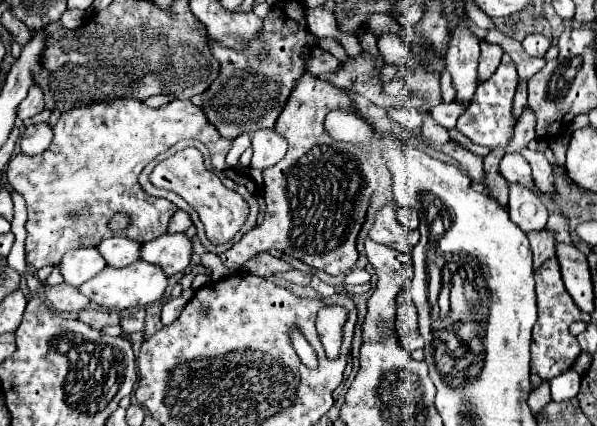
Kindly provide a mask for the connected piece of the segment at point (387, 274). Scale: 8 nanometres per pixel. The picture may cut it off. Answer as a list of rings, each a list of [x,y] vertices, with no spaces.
[[[369,237],[365,239],[365,253],[367,253],[367,259],[373,265],[375,273],[377,273],[377,279],[379,279],[375,293],[371,295],[371,299],[367,303],[367,317],[365,317],[365,323],[363,323],[363,341],[369,341],[369,339],[377,339],[383,333],[381,327],[377,327],[379,321],[391,323],[395,319],[395,309],[397,309],[395,297],[397,297],[399,289],[403,287],[403,283],[407,281],[407,273],[409,273],[413,263],[411,263],[411,255],[399,253],[391,247],[385,247],[385,245],[379,245],[379,243],[371,241]]]

